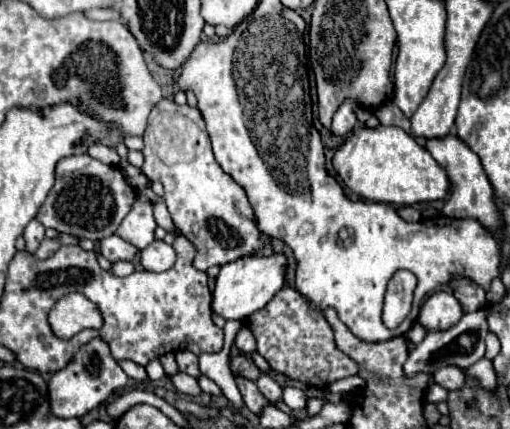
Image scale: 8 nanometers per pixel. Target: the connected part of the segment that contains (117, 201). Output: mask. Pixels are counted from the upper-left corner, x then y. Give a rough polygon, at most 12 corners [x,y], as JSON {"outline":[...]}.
{"outline":[[90,155],[56,167],[36,219],[100,241],[136,191],[120,167]]}

